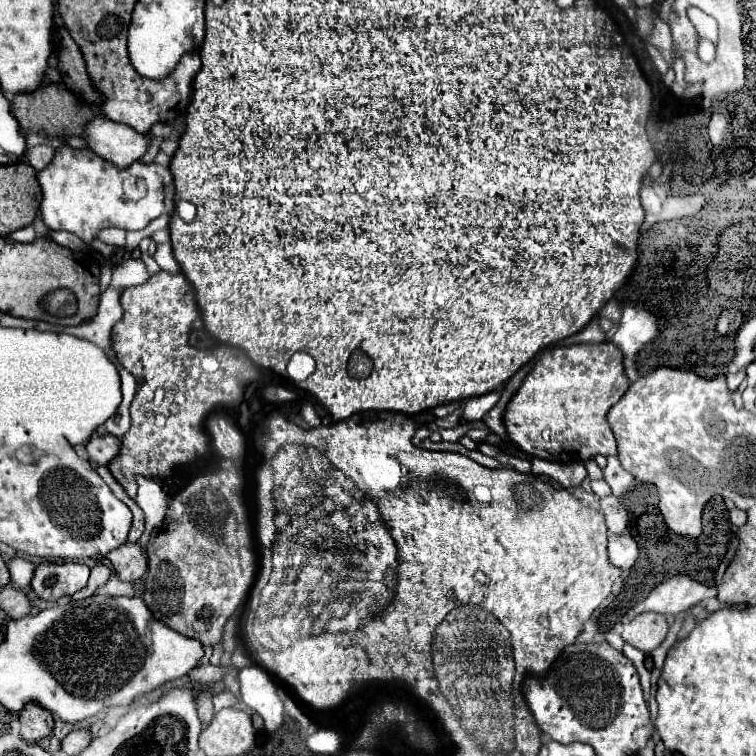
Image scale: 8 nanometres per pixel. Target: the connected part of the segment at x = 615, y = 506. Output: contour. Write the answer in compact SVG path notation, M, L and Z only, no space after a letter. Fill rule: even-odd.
M609 495L609 497L603 497L599 501L599 505L601 505L601 511L605 515L605 523L607 523L609 533L615 533L615 535L623 533L627 529L629 515L623 509L623 505L619 503L619 499L615 495Z

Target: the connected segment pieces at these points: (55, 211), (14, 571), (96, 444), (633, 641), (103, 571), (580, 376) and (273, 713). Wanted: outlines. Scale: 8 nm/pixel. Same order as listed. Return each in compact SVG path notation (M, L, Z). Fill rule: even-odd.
M61 147L55 151L51 163L37 173L43 199L41 219L51 231L69 231L83 239L93 241L105 227L119 229L143 229L161 215L175 211L175 185L167 167L157 163L131 163L129 167L117 167L91 149Z
M13 558L9 564L9 570L11 580L17 587L24 589L33 577L35 566L23 558Z
M105 435L105 437L91 439L87 443L87 453L89 453L89 459L93 463L107 465L113 457L117 457L119 447L121 447L121 441L119 439L113 439L111 435Z
M641 613L623 627L623 641L649 653L659 647L667 635L667 621L659 613Z
M95 565L93 569L91 569L91 579L89 579L89 583L85 585L85 589L83 591L79 591L79 593L75 593L71 599L73 601L81 601L81 599L85 599L85 597L89 597L97 587L101 587L101 585L105 585L107 581L109 581L109 577L111 577L111 569L107 567L107 565Z
M609 341L581 343L573 347L547 347L543 355L537 359L531 373L523 379L521 387L515 391L515 395L507 403L503 425L511 443L527 455L547 459L547 461L559 459L561 463L587 461L599 453L605 457L615 455L617 443L605 415L607 415L607 409L615 405L629 387L621 361L623 361L621 351Z
M245 667L239 671L241 699L253 711L257 711L269 733L283 725L283 701L277 695L277 687L261 667Z

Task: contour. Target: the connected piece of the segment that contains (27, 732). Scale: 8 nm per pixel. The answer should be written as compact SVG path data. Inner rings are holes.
M27 703L19 715L21 737L29 743L37 743L39 739L51 735L53 731L53 715L37 703Z

